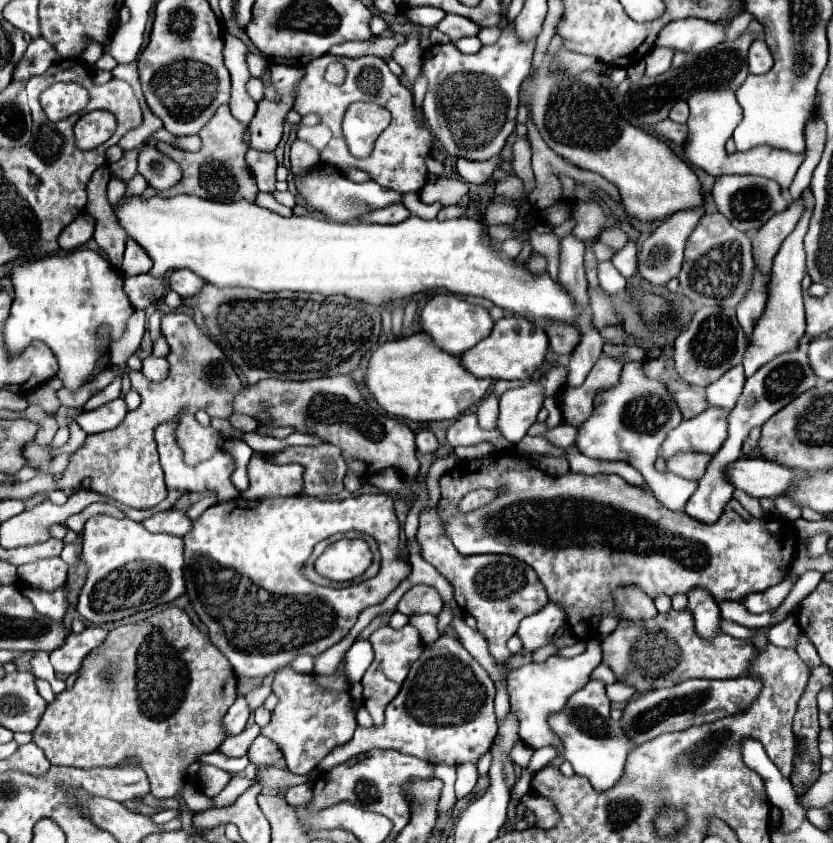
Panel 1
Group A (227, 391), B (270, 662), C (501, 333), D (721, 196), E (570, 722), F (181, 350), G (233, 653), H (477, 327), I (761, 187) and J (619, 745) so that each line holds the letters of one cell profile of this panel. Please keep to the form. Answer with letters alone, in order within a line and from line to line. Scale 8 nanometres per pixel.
A F
B G
C
D I
E J
H

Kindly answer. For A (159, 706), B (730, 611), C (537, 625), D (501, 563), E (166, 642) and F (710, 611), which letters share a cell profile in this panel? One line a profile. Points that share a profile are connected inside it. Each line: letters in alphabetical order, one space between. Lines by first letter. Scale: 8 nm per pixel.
A E
B
C
D
F

